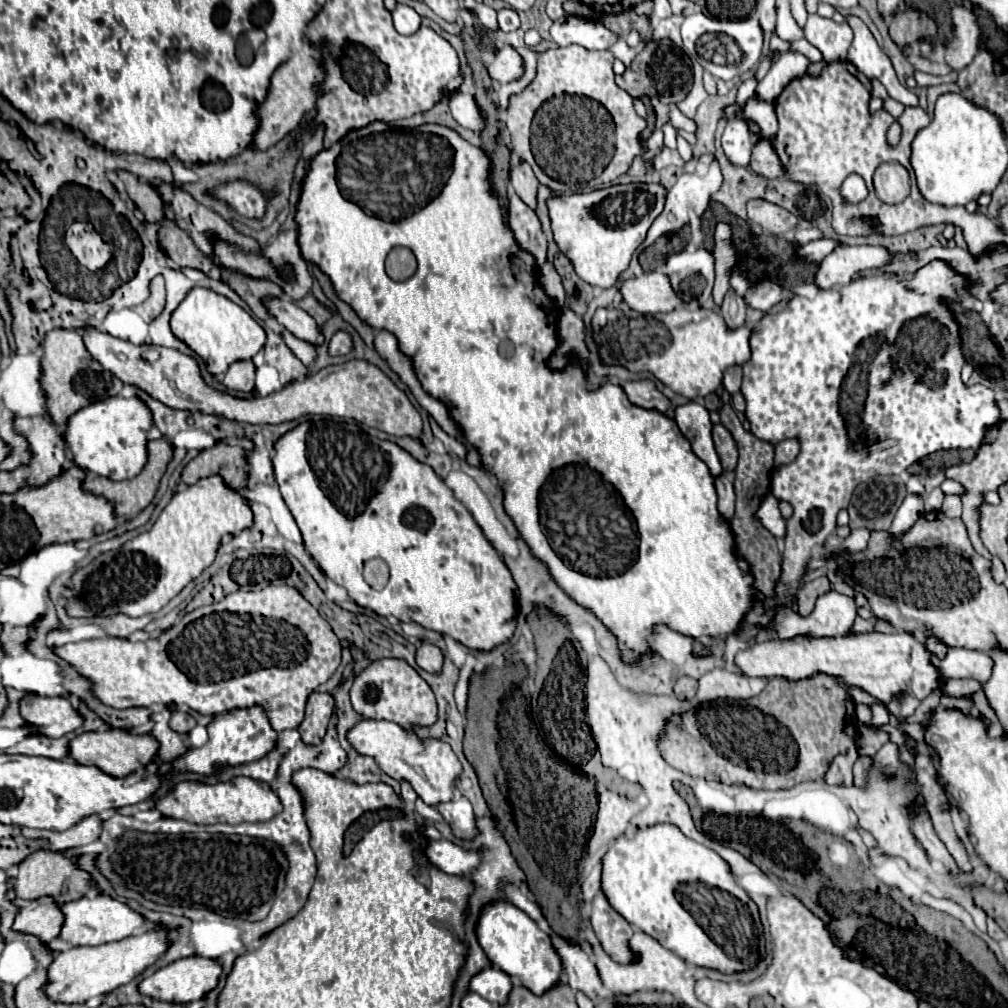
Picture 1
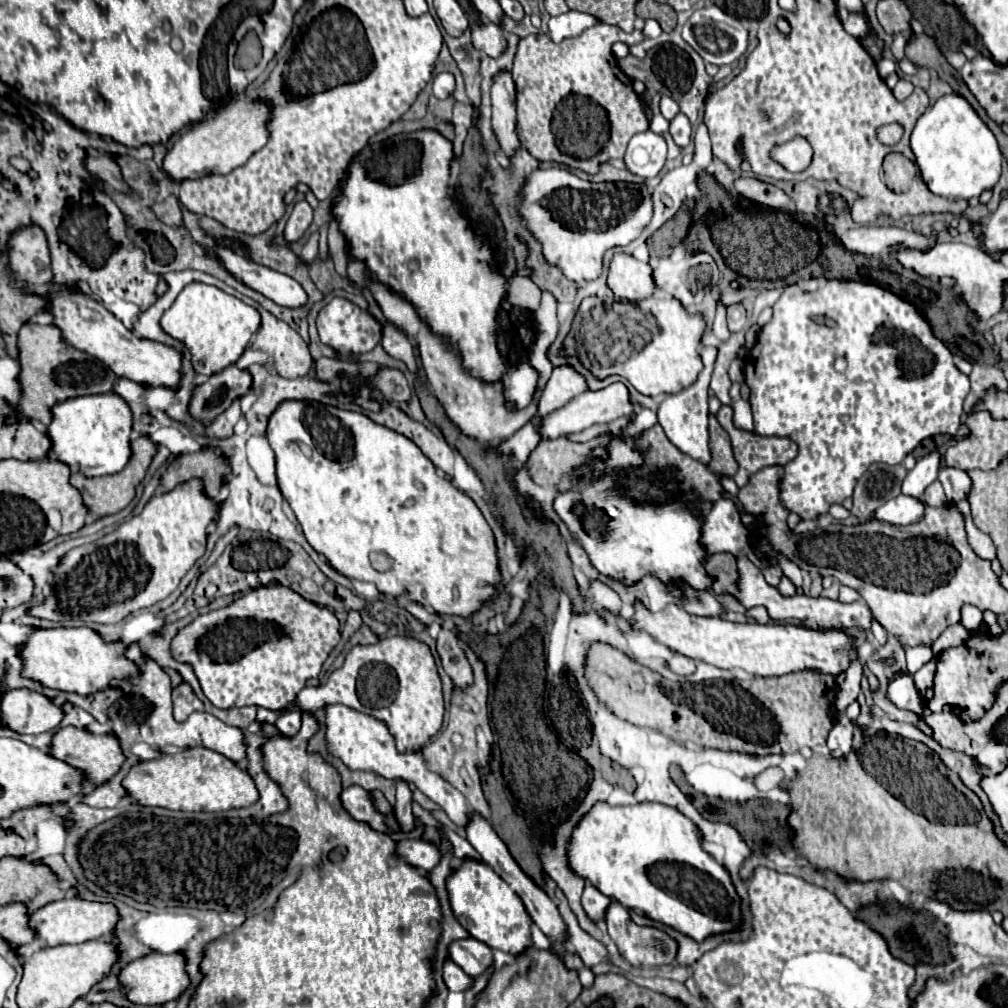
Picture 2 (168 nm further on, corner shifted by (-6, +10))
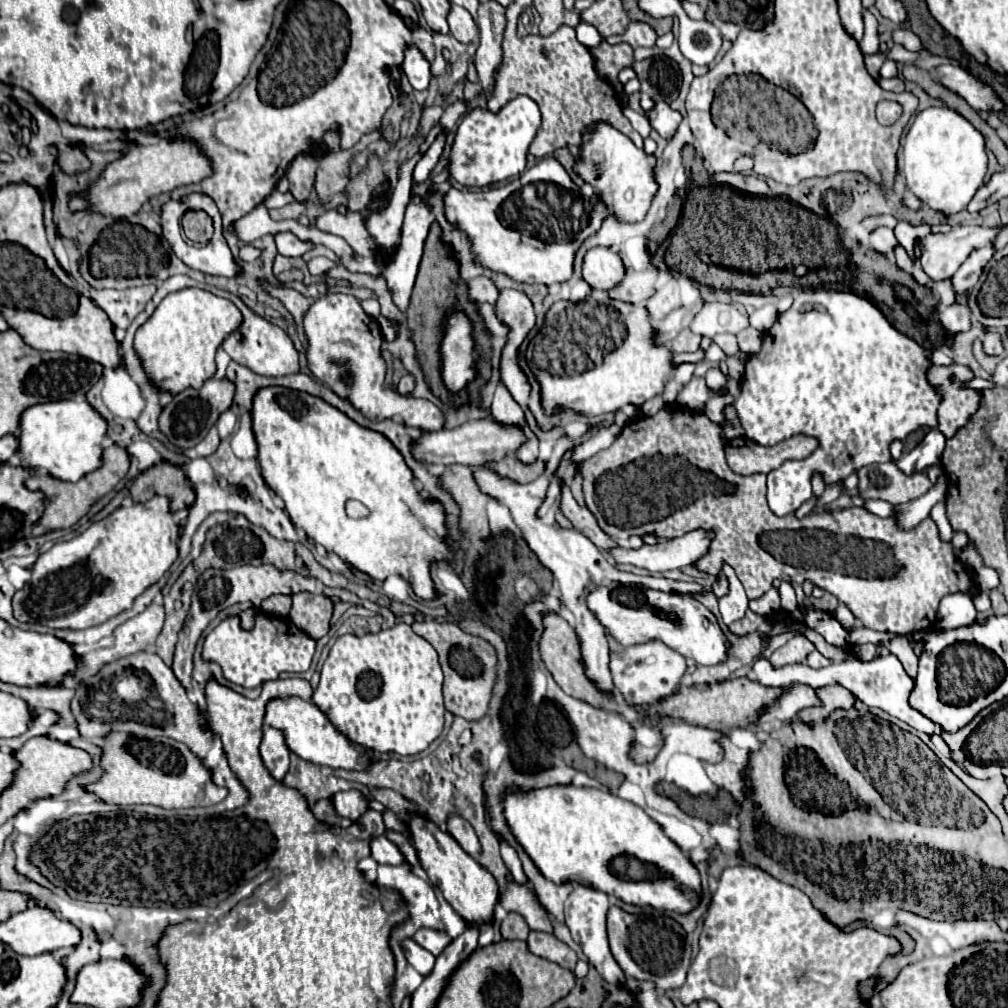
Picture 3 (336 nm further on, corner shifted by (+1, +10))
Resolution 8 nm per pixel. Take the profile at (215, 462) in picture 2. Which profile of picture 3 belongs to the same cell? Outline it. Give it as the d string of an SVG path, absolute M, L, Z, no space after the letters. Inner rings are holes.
M159 462L149 470L141 472L131 486L131 496L135 502L147 502L155 494L169 496L173 512L187 512L195 502L195 492L187 482L181 466L171 462Z

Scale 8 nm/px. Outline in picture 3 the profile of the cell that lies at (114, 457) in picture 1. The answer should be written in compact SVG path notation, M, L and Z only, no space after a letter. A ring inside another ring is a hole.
M59 400L35 404L21 414L19 456L27 470L45 468L59 480L79 482L85 474L103 466L103 438L107 436L107 420L87 402Z

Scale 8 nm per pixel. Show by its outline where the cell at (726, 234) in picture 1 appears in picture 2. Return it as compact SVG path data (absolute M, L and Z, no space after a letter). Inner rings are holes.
M718 306L716 308L716 320L714 320L714 336L720 340L720 342L726 342L730 338L730 330L726 326L726 308L724 306Z

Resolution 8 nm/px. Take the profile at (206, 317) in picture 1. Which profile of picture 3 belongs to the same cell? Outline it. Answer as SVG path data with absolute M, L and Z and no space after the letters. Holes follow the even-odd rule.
M183 288L165 296L153 316L137 330L135 348L149 376L163 390L183 392L185 388L201 388L217 372L217 348L241 322L243 316L231 300L215 296L209 290Z

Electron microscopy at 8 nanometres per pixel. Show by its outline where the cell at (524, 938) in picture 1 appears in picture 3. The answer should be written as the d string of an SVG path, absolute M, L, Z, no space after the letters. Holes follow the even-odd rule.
M411 816L407 820L407 826L411 830L411 842L419 854L421 866L427 872L433 886L443 894L443 898L451 904L451 908L469 924L479 926L481 922L493 922L495 920L495 906L499 900L499 884L493 878L493 874L483 868L473 856L469 856L447 832L443 832L435 822Z

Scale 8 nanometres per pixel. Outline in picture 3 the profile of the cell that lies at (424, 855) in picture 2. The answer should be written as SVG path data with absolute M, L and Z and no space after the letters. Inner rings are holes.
M379 836L377 840L371 842L371 858L377 860L379 864L391 864L391 866L405 864L405 856L387 836Z

